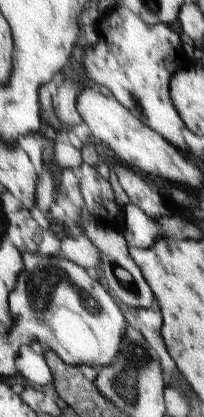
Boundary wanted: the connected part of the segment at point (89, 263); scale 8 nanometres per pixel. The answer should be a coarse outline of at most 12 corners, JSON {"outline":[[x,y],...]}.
{"outline":[[86,235],[61,240],[56,255],[100,269],[99,249]]}

